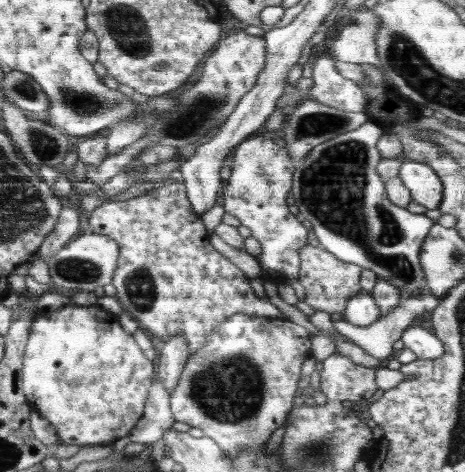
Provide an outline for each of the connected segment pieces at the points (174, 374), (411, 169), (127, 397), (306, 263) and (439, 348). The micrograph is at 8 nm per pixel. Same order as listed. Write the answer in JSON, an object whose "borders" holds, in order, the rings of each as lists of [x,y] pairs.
{"borders":[[[[182,331],[165,342],[161,354],[157,357],[156,378],[164,385],[168,393],[172,394],[174,391],[189,355],[188,339]]],[[[403,159],[398,177],[402,179],[402,183],[411,193],[412,202],[422,204],[427,210],[440,207],[443,198],[443,184],[428,164]]],[[[97,303],[89,306],[79,306],[68,304],[60,309],[45,309],[42,313],[38,313],[34,322],[31,324],[30,338],[27,340],[27,346],[24,349],[22,382],[23,392],[44,419],[56,429],[58,438],[61,443],[75,444],[78,446],[88,446],[94,444],[112,444],[114,441],[128,436],[132,430],[135,430],[136,422],[139,422],[144,410],[144,402],[147,402],[152,388],[152,362],[142,354],[142,350],[138,348],[138,344],[134,342],[134,338],[130,334],[126,334],[118,322],[118,315],[111,313],[107,309],[102,308]]],[[[303,246],[300,250],[300,262],[298,280],[305,290],[306,304],[309,304],[316,311],[330,313],[333,317],[342,318],[345,312],[348,300],[361,292],[361,286],[358,283],[363,269],[356,264],[342,261],[322,248],[322,246]]],[[[408,326],[400,336],[404,346],[418,359],[434,360],[444,354],[444,343],[435,334],[421,326]]]]}

